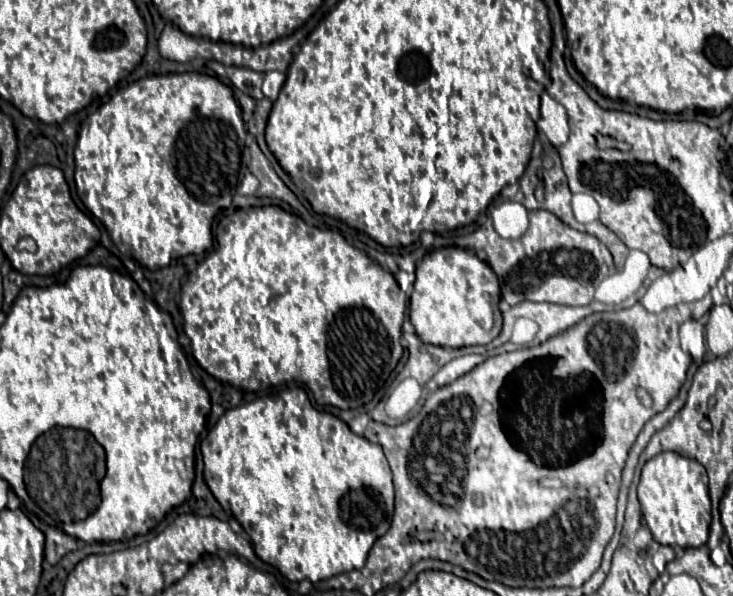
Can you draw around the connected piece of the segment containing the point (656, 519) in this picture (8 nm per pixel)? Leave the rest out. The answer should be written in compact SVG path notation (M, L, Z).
M660 452L646 462L640 474L638 500L642 504L642 516L658 544L680 548L706 544L712 522L707 481L706 469L700 463L676 452Z

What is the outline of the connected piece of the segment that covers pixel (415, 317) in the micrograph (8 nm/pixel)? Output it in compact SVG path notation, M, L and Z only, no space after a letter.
M446 246L428 252L416 268L414 292L410 296L410 322L426 344L438 346L474 346L492 342L502 330L498 310L500 284L494 270L478 256L458 246Z

